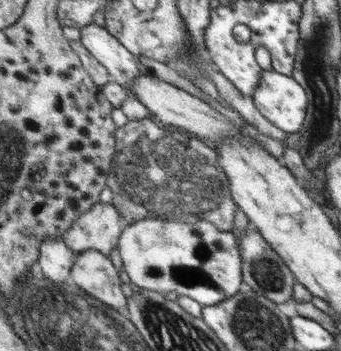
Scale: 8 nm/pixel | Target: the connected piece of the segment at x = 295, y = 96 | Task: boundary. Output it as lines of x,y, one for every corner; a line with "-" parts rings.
274,69
262,72
262,80
251,97
256,109
284,132
300,132
308,119
308,92
285,73

